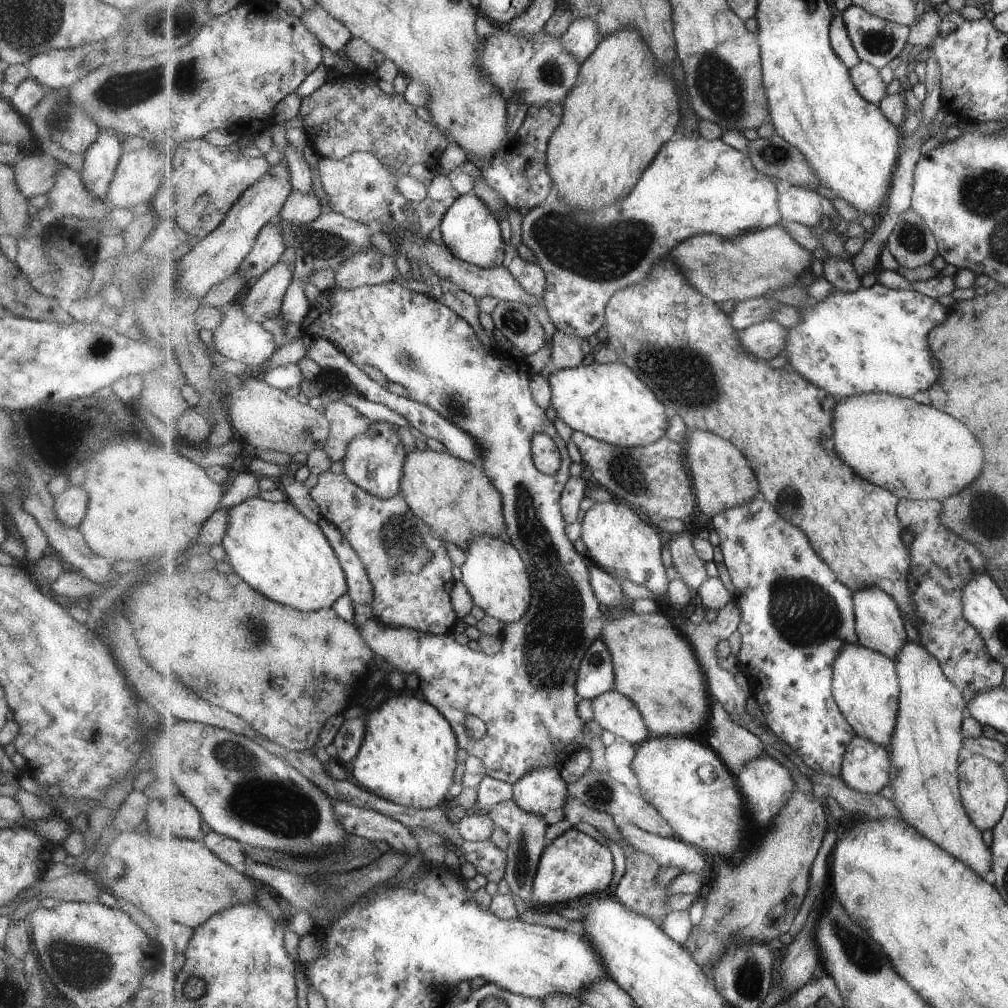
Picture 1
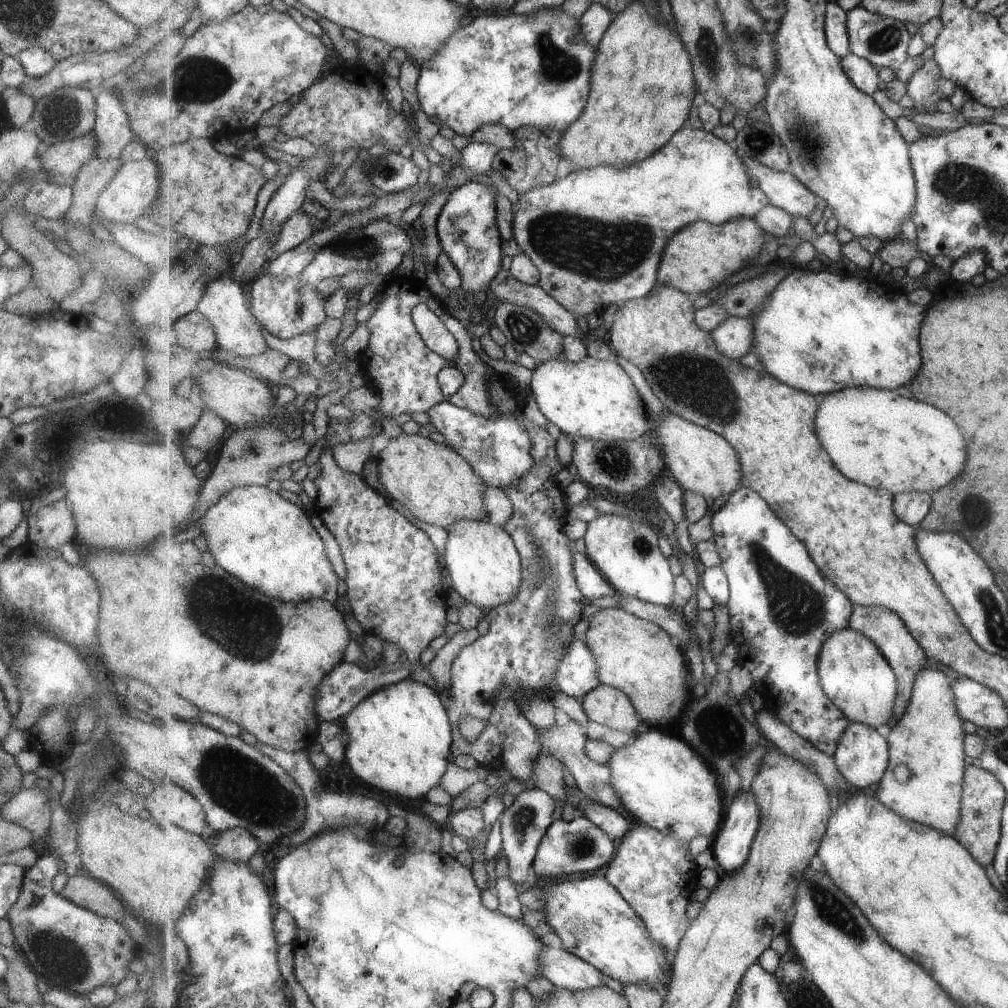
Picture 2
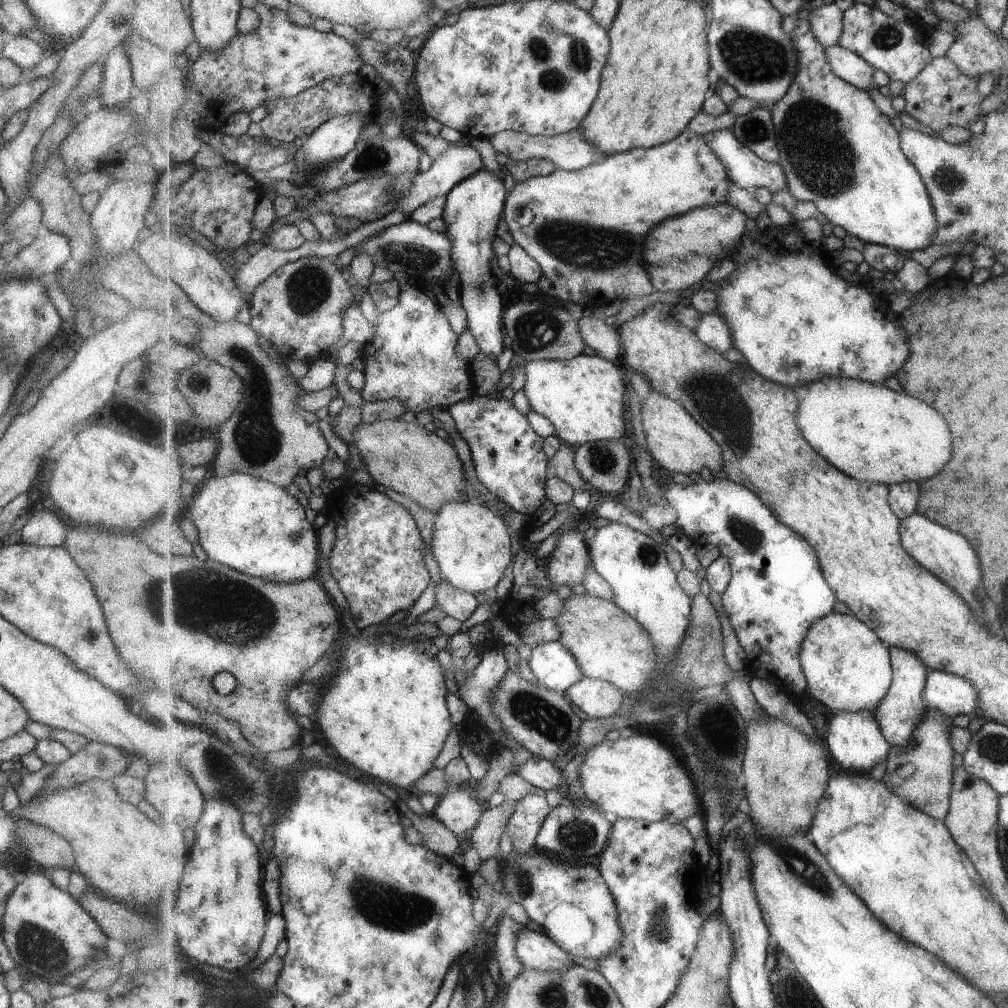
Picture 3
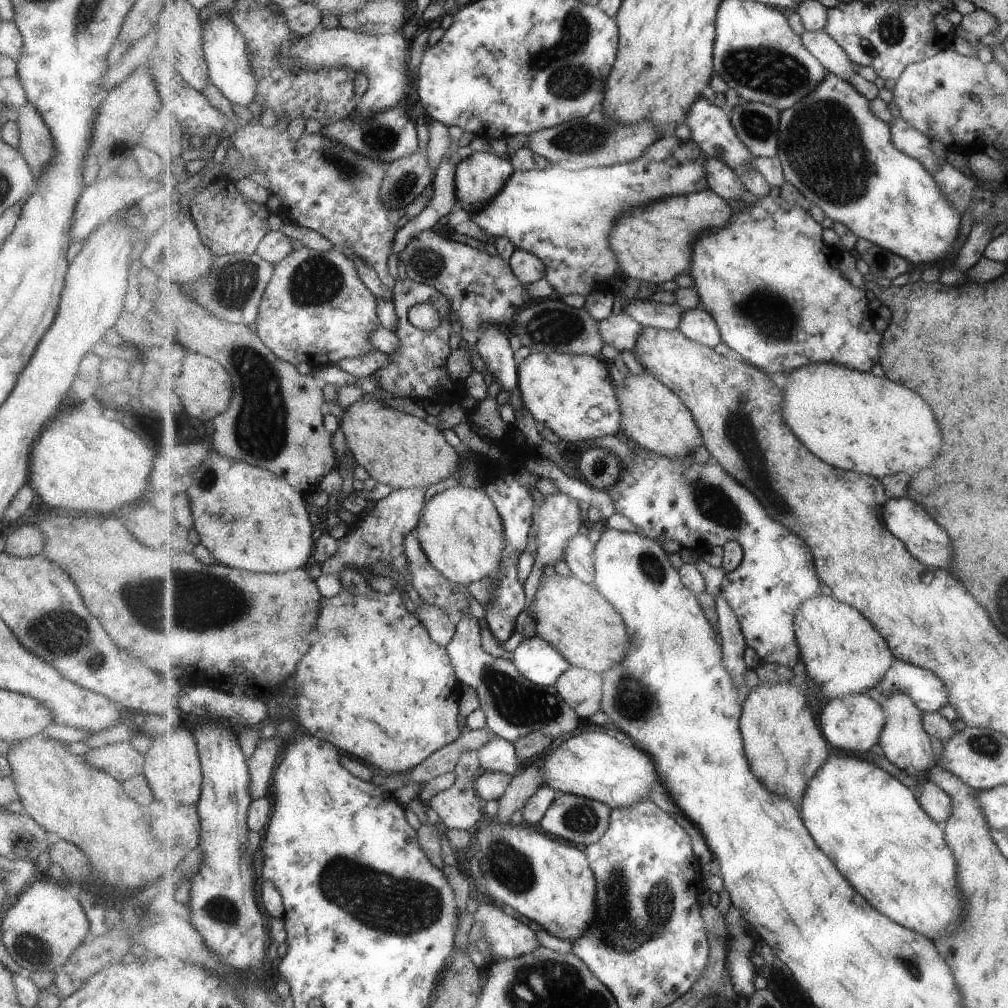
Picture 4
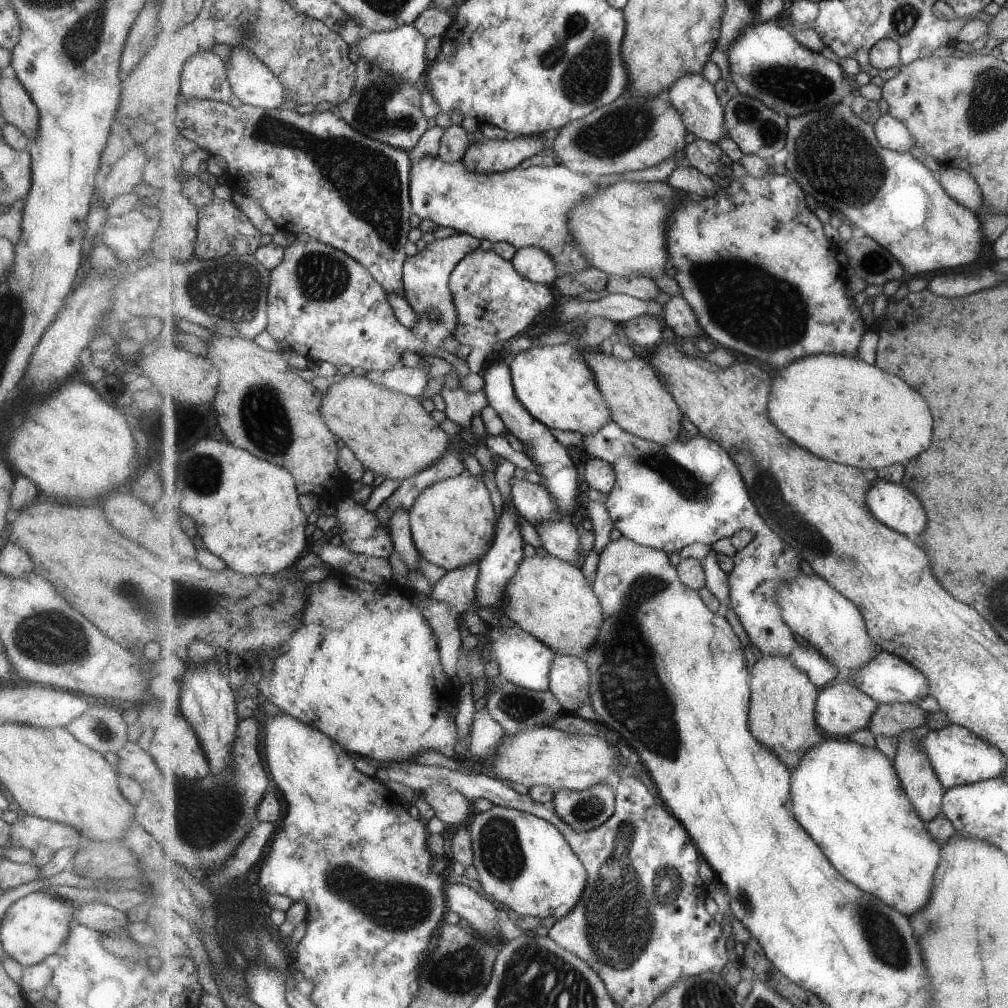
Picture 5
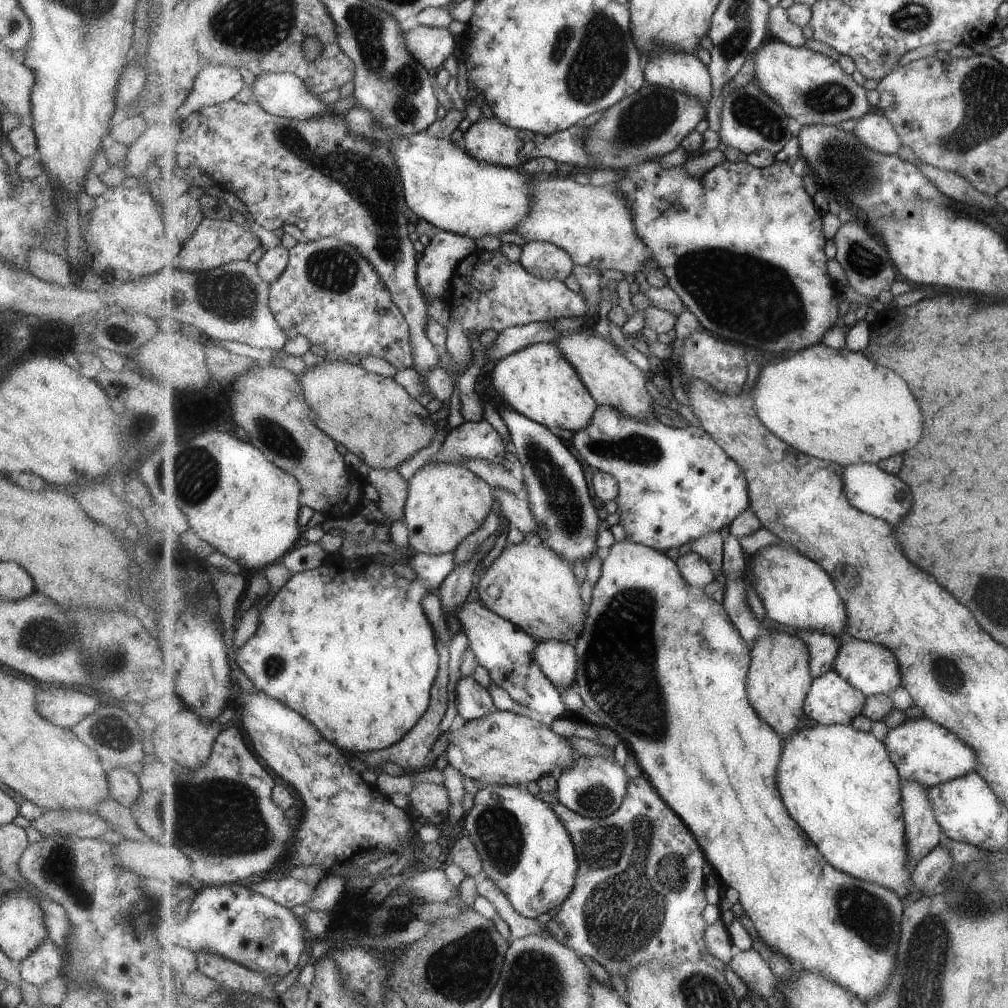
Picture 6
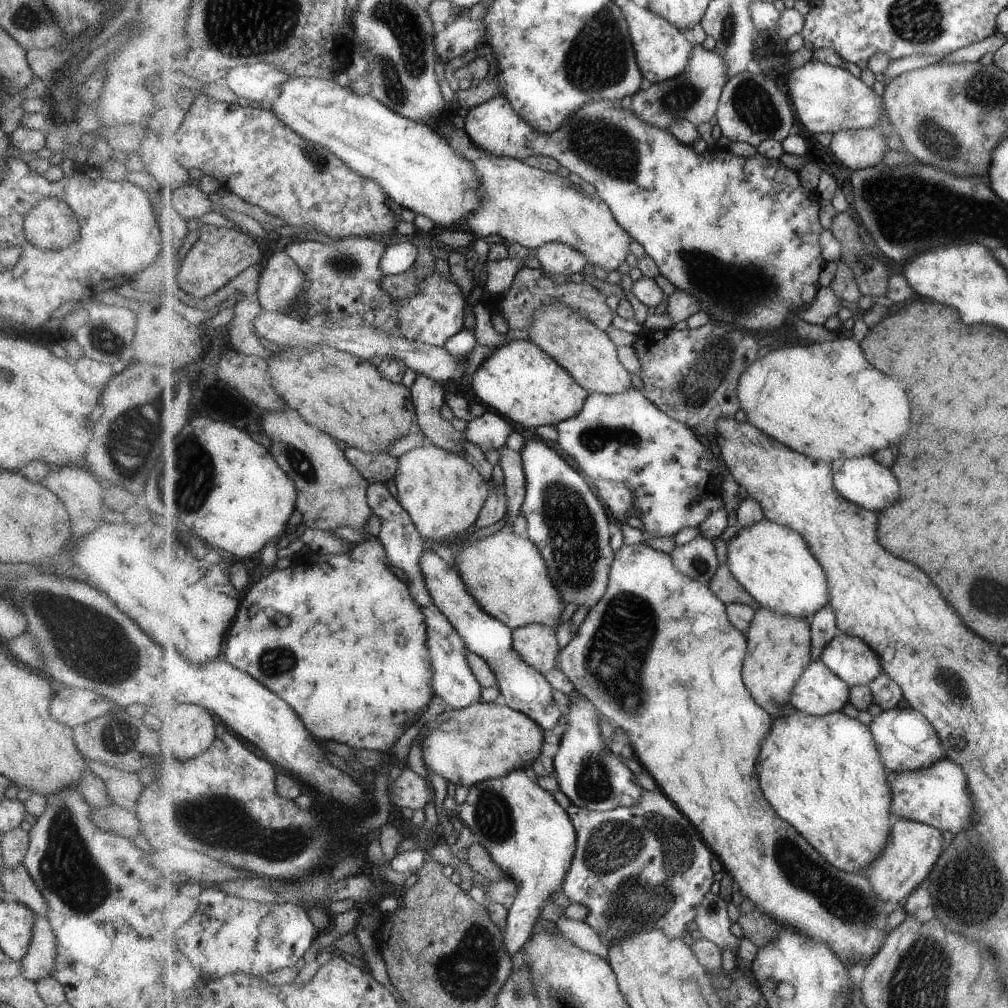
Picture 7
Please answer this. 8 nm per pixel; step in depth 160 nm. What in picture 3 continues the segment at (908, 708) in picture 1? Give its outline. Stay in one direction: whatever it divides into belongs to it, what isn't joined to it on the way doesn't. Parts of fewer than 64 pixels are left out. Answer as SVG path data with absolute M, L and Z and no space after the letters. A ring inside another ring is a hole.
M927 710L916 728L912 743L904 747L894 746L886 762L886 771L881 780L903 800L915 805L925 814L944 821L950 811L954 787L955 749L951 740L953 718L941 711Z

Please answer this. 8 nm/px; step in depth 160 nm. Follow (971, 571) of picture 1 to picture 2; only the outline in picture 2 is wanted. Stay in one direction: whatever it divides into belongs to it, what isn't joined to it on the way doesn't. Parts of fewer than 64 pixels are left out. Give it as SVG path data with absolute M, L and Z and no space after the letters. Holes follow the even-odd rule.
M910 492L894 495L897 516L916 529L929 514L933 503L934 496L931 493Z

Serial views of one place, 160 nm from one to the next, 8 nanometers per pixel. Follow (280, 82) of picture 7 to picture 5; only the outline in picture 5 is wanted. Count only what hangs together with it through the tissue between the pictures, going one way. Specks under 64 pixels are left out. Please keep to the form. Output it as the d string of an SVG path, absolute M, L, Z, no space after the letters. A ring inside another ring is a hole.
M211 49L198 52L185 63L182 72L183 98L211 99L228 103L233 95L226 62Z

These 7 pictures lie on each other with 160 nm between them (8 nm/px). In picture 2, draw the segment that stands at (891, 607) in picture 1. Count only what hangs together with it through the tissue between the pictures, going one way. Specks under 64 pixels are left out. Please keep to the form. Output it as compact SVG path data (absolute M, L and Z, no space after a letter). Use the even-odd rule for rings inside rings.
M855 605L854 614L850 620L850 627L858 633L863 633L875 642L896 672L900 687L894 719L891 722L893 726L899 719L902 719L905 711L908 710L909 700L912 699L912 692L916 686L916 678L927 666L925 649L919 644L916 637L912 635L905 621L895 611L885 607Z

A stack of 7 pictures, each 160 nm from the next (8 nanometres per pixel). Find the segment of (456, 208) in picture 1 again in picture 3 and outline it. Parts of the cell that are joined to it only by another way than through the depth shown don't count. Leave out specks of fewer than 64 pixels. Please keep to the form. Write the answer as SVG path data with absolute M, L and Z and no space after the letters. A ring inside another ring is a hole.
M485 168L481 171L460 182L447 195L446 207L442 216L445 222L446 233L453 241L452 261L454 268L460 277L461 286L459 288L459 296L462 305L468 314L468 329L471 330L473 336L477 339L480 349L496 361L497 357L503 354L505 346L503 346L504 332L504 312L508 305L507 296L501 294L498 287L498 281L493 274L493 258L495 258L495 250L493 250L493 242L498 237L498 224L503 218L505 205L508 196L505 186L501 179L495 178L491 172Z

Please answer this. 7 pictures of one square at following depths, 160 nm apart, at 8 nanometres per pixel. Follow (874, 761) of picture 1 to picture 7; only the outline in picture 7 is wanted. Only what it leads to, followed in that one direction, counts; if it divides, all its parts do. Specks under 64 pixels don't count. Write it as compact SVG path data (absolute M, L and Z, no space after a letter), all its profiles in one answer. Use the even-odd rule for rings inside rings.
M821 659L813 661L793 689L790 703L816 717L842 713L850 702L850 686Z

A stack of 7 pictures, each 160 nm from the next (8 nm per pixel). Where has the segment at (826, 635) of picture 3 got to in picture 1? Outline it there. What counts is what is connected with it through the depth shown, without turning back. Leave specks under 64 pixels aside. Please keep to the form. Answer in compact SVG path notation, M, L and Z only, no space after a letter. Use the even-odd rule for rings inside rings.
M848 644L834 662L834 697L857 736L890 749L898 719L900 678L896 662L885 653Z

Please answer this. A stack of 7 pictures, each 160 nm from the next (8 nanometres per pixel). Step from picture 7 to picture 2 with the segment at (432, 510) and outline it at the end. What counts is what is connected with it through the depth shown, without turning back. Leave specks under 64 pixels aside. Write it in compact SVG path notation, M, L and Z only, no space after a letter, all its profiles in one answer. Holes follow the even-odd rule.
M457 521L445 542L443 568L448 571L452 588L466 601L479 608L494 608L515 600L525 584L524 563L513 537L491 521Z

